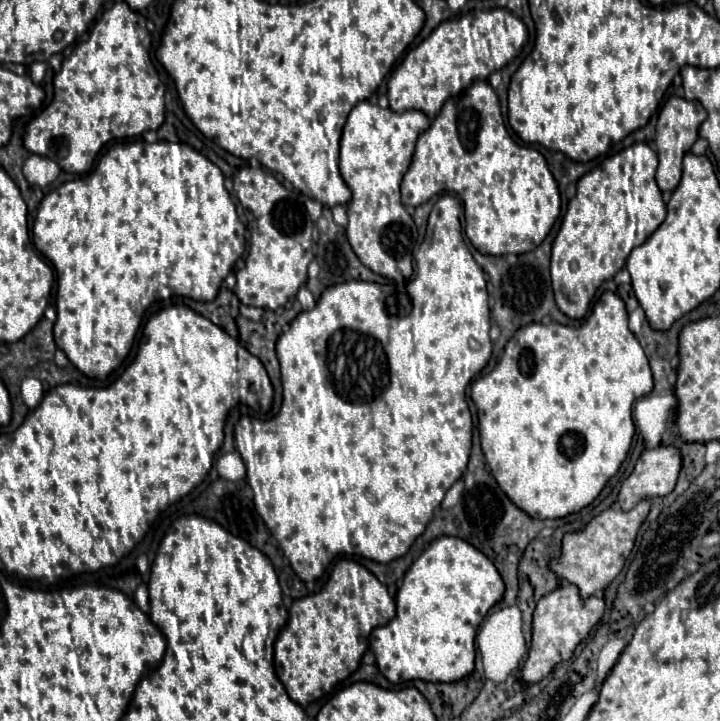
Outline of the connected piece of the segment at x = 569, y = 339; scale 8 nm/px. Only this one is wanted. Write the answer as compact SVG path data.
M610 291L604 293L596 301L596 305L592 307L592 313L586 317L586 321L580 327L564 327L560 323L550 323L550 325L532 323L532 327L522 327L504 347L502 359L496 365L496 369L472 383L470 397L478 409L478 423L480 423L478 431L480 431L482 451L484 451L486 464L490 467L492 477L496 479L500 489L508 495L508 499L518 509L522 509L526 515L530 515L534 519L560 519L560 517L566 517L570 513L584 509L586 505L590 505L600 495L600 491L616 475L622 461L626 459L630 445L632 445L632 437L636 433L636 427L632 421L632 405L642 395L648 395L652 391L652 387L654 387L654 383L652 383L650 365L648 365L648 359L646 359L644 349L640 347L638 339L628 329L628 313L626 313L624 301Z

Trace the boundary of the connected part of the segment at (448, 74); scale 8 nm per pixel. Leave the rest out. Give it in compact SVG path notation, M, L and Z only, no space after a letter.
M506 9L466 13L460 19L440 23L430 37L408 51L388 79L390 109L396 113L416 109L434 119L452 95L460 95L474 81L484 81L494 71L512 63L520 55L526 39L526 25Z

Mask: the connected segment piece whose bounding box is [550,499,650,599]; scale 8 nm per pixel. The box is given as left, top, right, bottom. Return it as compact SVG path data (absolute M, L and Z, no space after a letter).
M640 501L632 511L622 511L620 507L610 507L596 515L588 527L580 533L566 533L562 539L562 557L550 561L550 569L556 571L562 579L574 583L580 589L582 599L606 589L622 571L628 555L634 549L638 529L650 513L650 501Z

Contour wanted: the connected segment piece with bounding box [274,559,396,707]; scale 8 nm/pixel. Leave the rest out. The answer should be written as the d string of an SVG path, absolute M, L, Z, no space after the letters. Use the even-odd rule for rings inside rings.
M342 559L334 565L324 589L316 595L302 597L292 603L290 607L290 619L280 631L276 645L274 645L274 667L278 679L284 683L288 695L298 705L308 705L316 699L322 699L324 695L332 693L338 683L348 679L362 663L362 657L368 649L368 637L372 629L382 627L390 623L396 617L396 603L388 595L388 589L360 563Z

